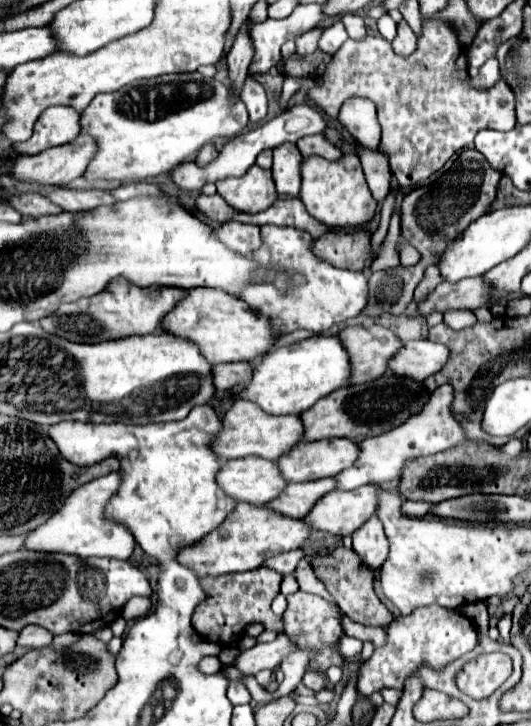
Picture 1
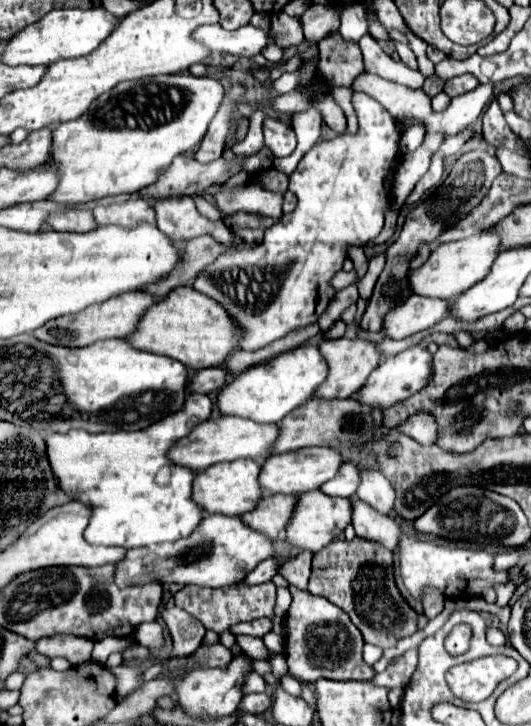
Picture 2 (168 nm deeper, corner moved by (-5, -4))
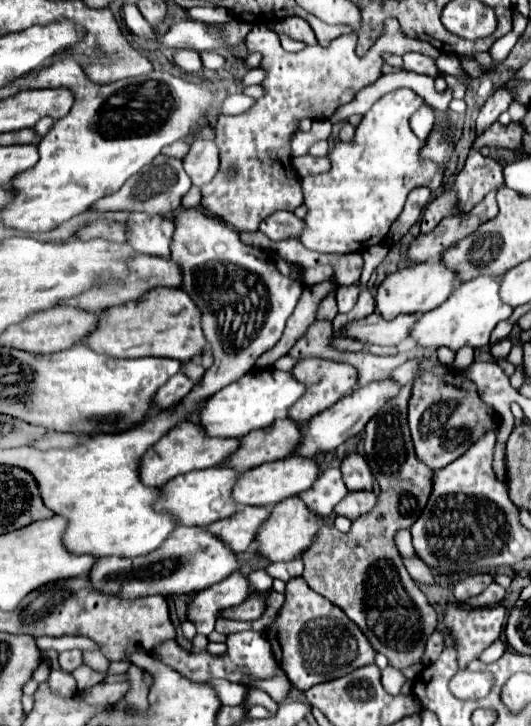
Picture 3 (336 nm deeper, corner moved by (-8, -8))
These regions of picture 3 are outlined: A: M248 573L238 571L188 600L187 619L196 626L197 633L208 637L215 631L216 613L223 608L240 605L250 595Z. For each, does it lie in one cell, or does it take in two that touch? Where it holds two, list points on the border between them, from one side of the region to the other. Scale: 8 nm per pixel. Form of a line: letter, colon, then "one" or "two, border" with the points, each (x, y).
A: one

